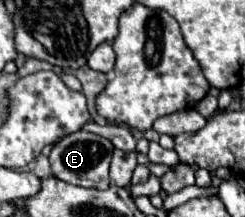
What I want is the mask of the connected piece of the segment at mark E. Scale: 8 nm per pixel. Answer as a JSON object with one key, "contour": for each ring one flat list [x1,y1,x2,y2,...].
{"contour":[[85,130,73,132,67,138,59,140,55,144,55,148,51,150,51,154,49,154,51,174,55,178,65,180,65,182,75,184,75,186,107,190,109,188,109,164,113,158,113,150,115,150,115,146,111,144,111,140,107,140,99,134,91,134]]}

